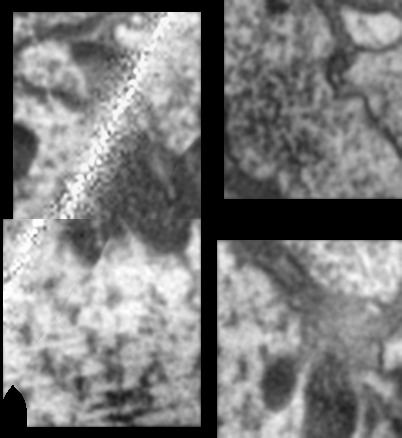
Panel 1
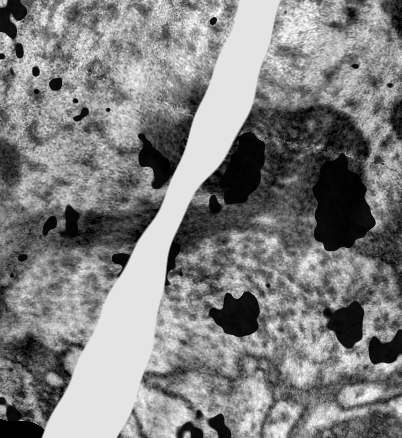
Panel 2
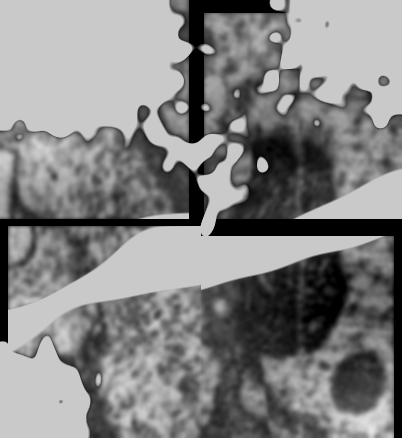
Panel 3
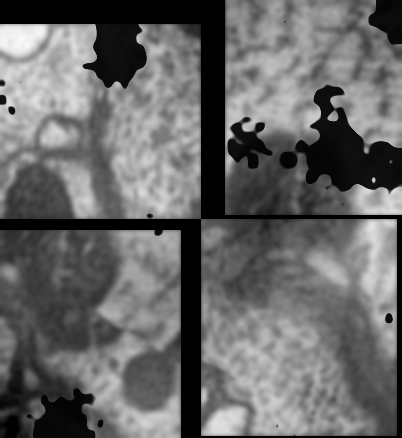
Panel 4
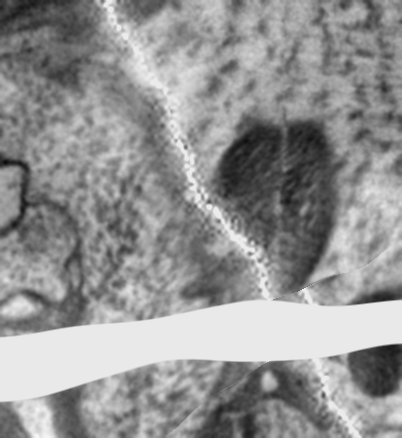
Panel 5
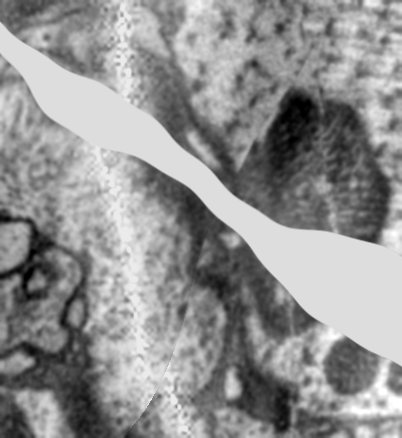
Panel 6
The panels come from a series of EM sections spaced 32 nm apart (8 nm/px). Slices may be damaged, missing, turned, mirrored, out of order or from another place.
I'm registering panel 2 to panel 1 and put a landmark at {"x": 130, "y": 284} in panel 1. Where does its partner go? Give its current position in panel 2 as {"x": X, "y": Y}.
{"x": 143, "y": 80}

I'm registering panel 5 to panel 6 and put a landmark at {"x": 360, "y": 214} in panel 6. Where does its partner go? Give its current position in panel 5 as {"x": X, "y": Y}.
{"x": 301, "y": 245}

